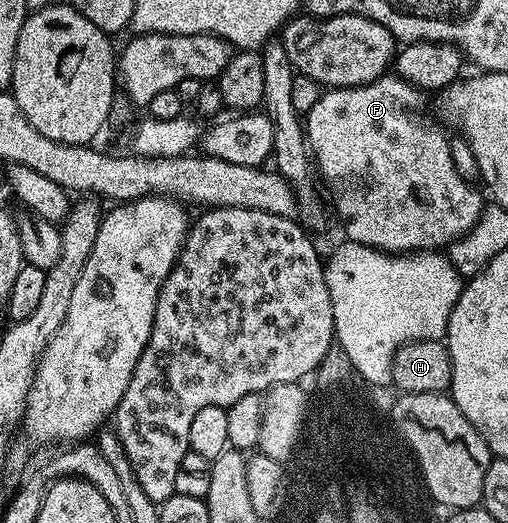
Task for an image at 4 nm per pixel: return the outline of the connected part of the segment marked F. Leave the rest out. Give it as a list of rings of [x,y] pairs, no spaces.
[[[387,72],[364,86],[325,89],[321,93],[318,104],[314,104],[314,108],[310,108],[310,112],[306,116],[308,149],[314,159],[314,166],[319,177],[322,182],[322,177],[324,177],[324,182],[328,185],[329,192],[332,193],[332,202],[336,205],[336,214],[344,221],[343,237],[347,241],[357,242],[363,246],[373,246],[375,250],[382,250],[386,254],[410,254],[421,250],[439,251],[441,248],[451,246],[453,242],[459,242],[465,234],[470,232],[470,228],[474,228],[474,224],[478,224],[480,214],[486,205],[485,195],[483,193],[480,195],[472,187],[475,185],[469,179],[461,176],[458,168],[454,168],[454,156],[452,155],[452,143],[449,135],[444,135],[445,127],[439,121],[433,120],[431,122],[430,119],[423,118],[416,111],[416,105],[419,104],[420,98],[422,98],[421,91],[417,90],[416,87],[411,86],[406,80],[402,80],[399,74]]]

